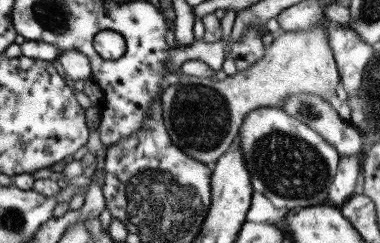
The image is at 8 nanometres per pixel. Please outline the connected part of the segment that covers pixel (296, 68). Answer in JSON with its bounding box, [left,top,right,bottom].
[160,25,340,164]

